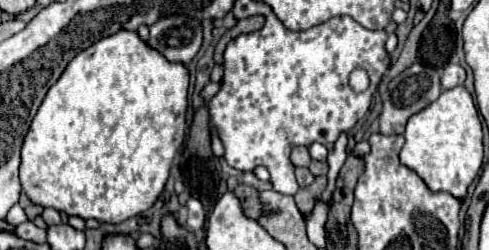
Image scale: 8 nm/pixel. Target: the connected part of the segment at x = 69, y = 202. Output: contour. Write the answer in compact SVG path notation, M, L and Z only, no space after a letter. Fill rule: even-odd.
M120 30L108 38L98 40L90 48L82 50L64 70L64 74L58 78L58 82L48 90L44 102L40 104L28 134L22 144L22 162L20 162L20 182L22 182L22 192L28 196L32 204L38 204L42 208L54 208L58 212L64 212L68 216L78 216L82 220L94 218L98 222L108 222L108 224L120 224L132 216L138 216L152 208L152 204L158 200L160 192L164 190L164 184L170 174L172 160L176 158L176 150L180 150L184 142L184 132L186 132L186 106L188 106L188 68L184 64L172 64L164 60L164 56L156 56L152 48L136 32Z

